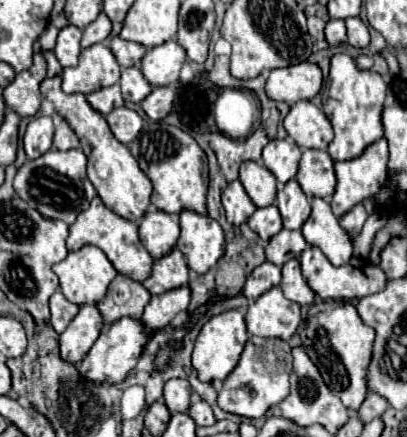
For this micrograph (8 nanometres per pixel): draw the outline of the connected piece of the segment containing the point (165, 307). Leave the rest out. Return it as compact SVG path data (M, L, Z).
M180 286L164 294L152 296L142 314L142 322L146 324L148 330L162 328L170 324L178 314L182 314L188 308L188 304L190 304L190 286Z

